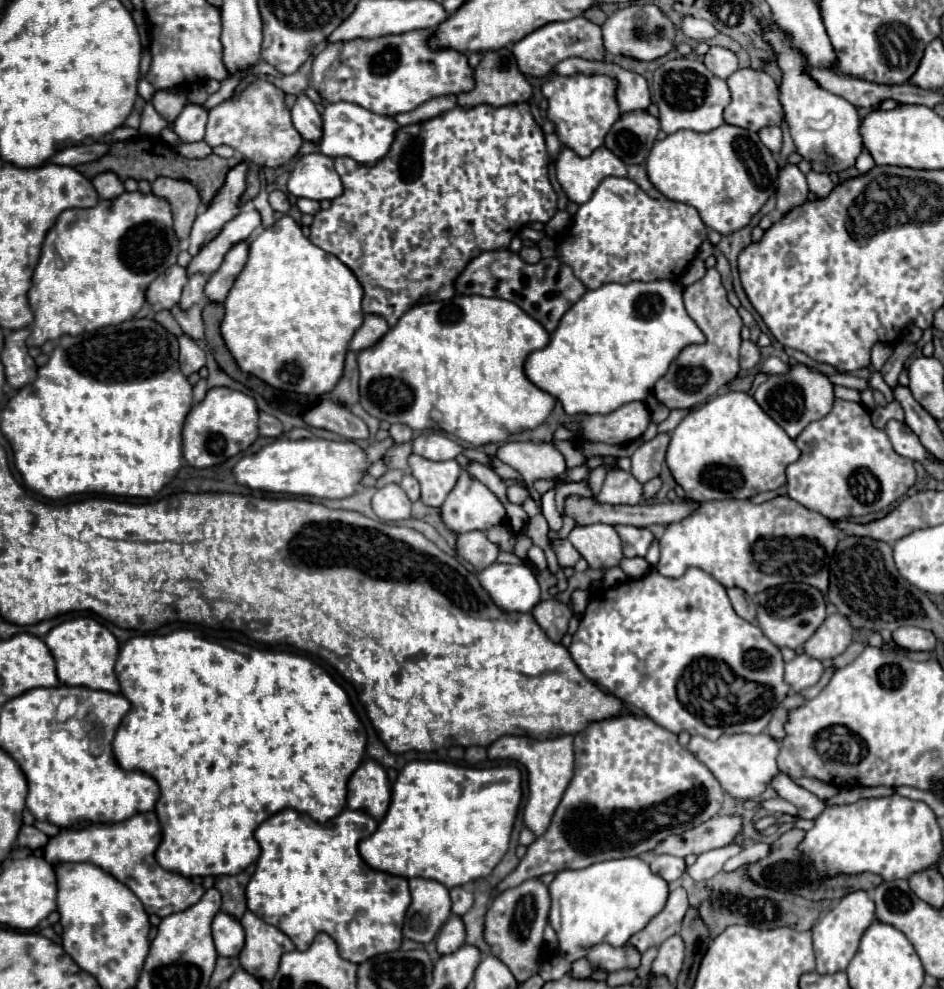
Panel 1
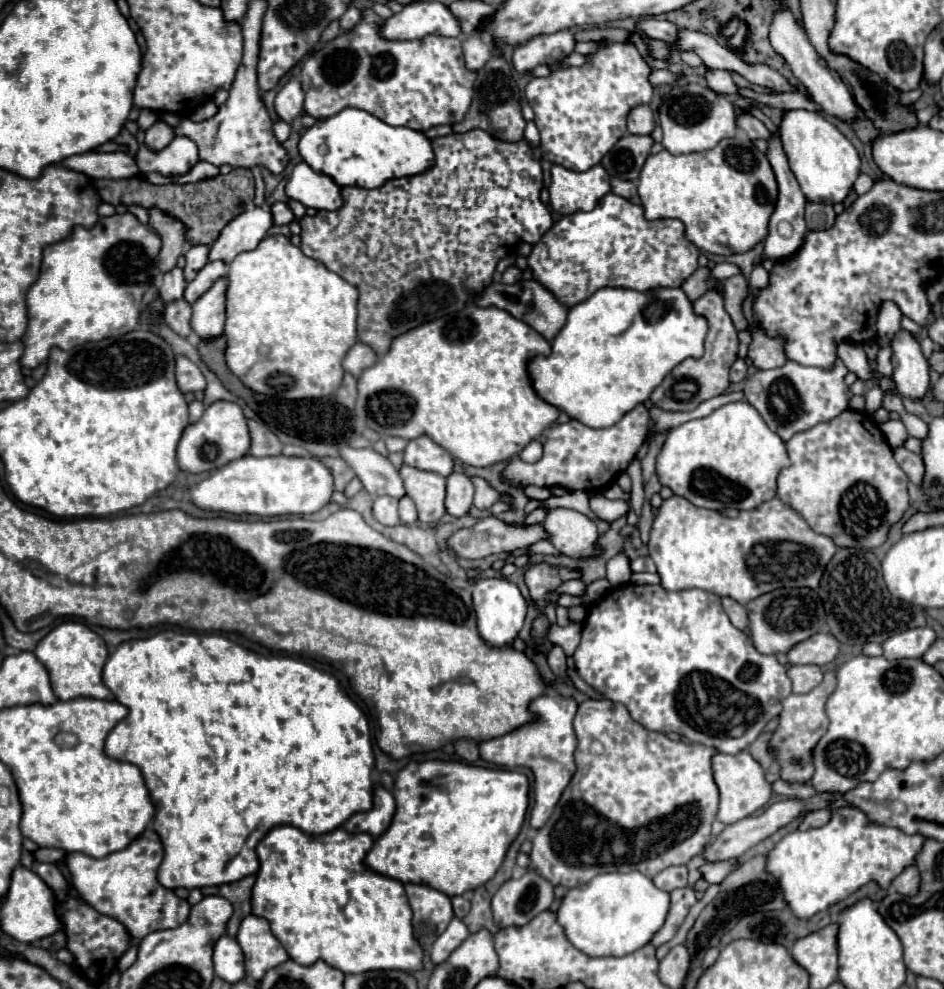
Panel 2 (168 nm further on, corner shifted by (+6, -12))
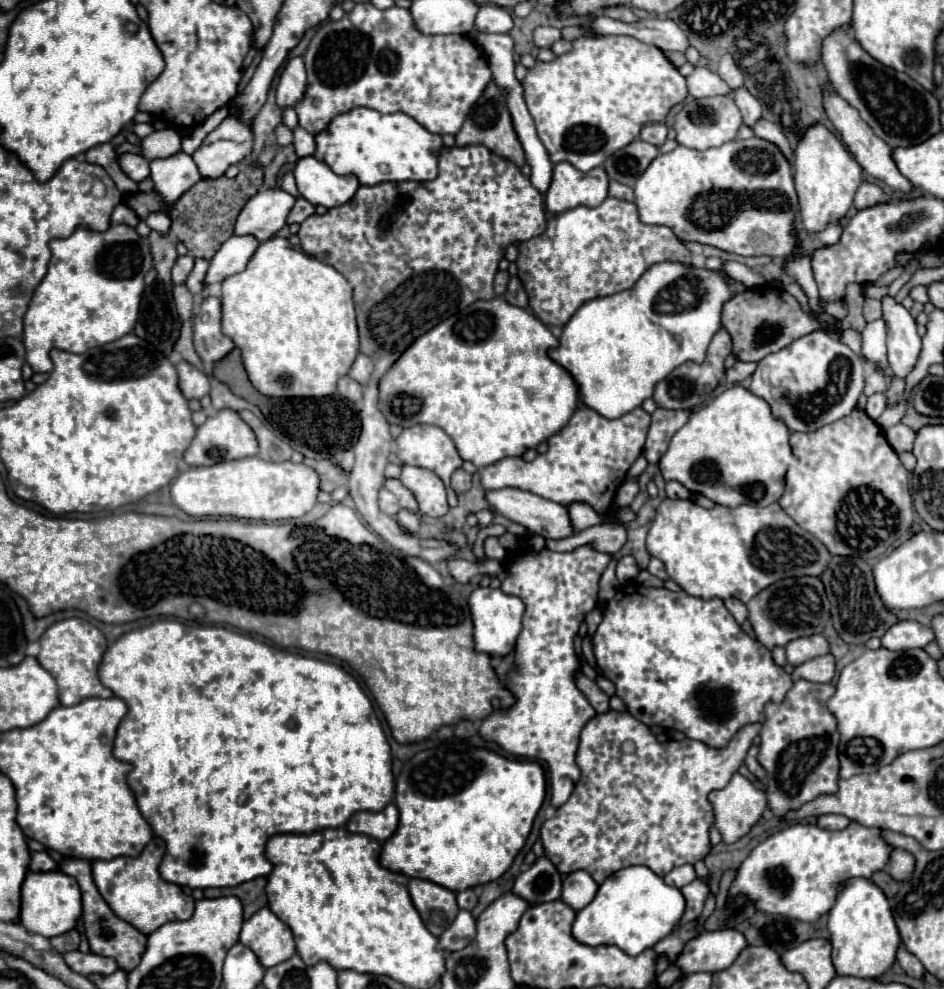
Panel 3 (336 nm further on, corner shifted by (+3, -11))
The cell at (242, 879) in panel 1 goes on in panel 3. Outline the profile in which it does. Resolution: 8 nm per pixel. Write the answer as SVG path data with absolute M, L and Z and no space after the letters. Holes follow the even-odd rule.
M258 877L258 879L252 879L248 883L228 887L228 889L204 889L204 895L206 897L224 897L224 895L238 897L242 901L242 905L244 905L244 919L248 919L258 909L268 905L264 887L266 887L266 877Z

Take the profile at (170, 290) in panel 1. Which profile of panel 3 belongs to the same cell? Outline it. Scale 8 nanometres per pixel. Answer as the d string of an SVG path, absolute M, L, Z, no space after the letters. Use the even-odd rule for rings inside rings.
M190 255L178 257L176 263L174 263L174 269L172 269L172 281L174 281L176 285L178 285L178 283L184 283L186 277L188 277L188 273L192 271L192 267L194 267L194 259L192 259Z

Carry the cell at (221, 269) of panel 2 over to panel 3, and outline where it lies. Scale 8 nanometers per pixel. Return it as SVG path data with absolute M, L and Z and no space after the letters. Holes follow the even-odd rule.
M232 235L220 247L220 251L214 255L214 259L210 259L206 283L216 283L216 281L222 281L230 275L244 271L250 257L258 249L258 245L260 245L260 241L256 241L256 237L252 237L252 235L244 235L244 237Z

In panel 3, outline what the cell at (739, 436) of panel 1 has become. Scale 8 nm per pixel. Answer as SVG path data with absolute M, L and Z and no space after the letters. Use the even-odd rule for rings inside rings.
M734 385L690 413L690 419L674 433L668 451L662 455L660 469L666 481L670 479L680 481L688 491L706 495L714 503L726 507L738 505L768 507L770 503L782 497L786 471L794 463L788 437L790 437L788 427L784 425L784 421L772 415L770 405L762 397L756 397L742 385ZM754 483L762 485L764 489L754 489Z

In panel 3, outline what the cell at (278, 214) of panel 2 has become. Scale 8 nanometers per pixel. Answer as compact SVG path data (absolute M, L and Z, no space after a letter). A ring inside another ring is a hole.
M298 197L296 205L292 207L292 211L290 211L290 215L288 215L288 225L292 225L292 223L302 223L302 221L306 221L310 215L314 215L314 213L316 213L316 207L314 207L310 201L306 201L304 197Z

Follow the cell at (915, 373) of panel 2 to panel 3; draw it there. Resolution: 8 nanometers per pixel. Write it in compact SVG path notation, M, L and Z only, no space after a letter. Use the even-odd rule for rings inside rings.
M882 297L882 319L888 331L888 363L896 377L906 377L918 361L922 341L910 311L894 297Z

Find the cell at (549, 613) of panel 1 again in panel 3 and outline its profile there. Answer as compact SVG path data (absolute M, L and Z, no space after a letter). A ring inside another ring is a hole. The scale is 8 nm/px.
M578 675L576 685L588 697L588 701L596 709L596 713L608 713L608 709L610 709L610 703L608 703L610 697L594 681L590 681L586 675Z

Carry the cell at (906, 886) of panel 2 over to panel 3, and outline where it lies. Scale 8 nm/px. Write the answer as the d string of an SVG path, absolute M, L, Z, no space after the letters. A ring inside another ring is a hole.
M892 849L890 861L884 867L884 871L896 881L908 881L910 875L912 875L912 869L914 869L912 853L908 853L904 849Z

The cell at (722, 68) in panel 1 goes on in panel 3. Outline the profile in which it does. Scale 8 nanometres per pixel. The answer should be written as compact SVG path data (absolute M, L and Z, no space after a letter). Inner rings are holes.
M724 55L722 61L720 61L720 67L718 67L718 75L730 85L730 89L740 89L742 83L744 83L744 77L742 77L742 71L740 67L734 63L732 55Z

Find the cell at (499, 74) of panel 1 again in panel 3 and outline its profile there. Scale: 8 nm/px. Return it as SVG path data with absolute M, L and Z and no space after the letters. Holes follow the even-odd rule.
M490 83L486 87L486 91L482 93L482 97L476 101L476 105L470 109L462 129L456 133L456 145L458 147L466 147L466 145L484 145L488 147L494 155L502 157L502 159L508 159L512 161L516 167L524 167L526 159L524 159L524 151L522 151L522 145L516 137L516 131L512 127L512 119L510 119L510 113L508 113L508 107L506 107L506 97L504 93L494 85Z

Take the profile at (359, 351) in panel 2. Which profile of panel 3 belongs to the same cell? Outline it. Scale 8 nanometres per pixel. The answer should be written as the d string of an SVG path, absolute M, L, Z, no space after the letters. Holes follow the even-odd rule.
M358 355L356 357L356 361L354 361L354 365L352 365L352 369L350 369L350 377L354 379L354 381L358 381L360 385L366 385L368 383L368 379L370 379L370 375L372 375L372 371L374 371L374 365L372 365L372 359L368 357L368 355Z

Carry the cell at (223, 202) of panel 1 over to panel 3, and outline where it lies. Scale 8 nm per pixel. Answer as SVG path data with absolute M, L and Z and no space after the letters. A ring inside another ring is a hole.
M196 259L194 269L190 271L188 279L186 279L186 287L190 289L190 293L202 293L204 291L204 277L208 271L208 261L206 259Z

